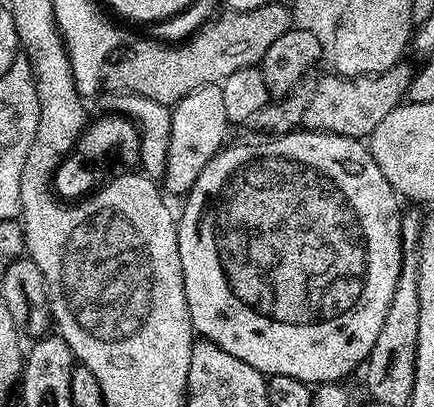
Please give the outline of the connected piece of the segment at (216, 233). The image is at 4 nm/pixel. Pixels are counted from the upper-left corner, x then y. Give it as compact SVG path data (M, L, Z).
M297 129L285 135L265 138L265 143L240 143L237 147L225 146L198 173L198 181L188 190L184 212L179 212L178 257L182 261L182 277L186 289L186 305L190 313L193 332L200 339L208 339L214 345L226 349L230 357L246 361L263 375L298 377L309 385L338 383L356 366L363 364L378 341L382 321L394 301L394 285L398 285L398 273L404 264L404 250L400 236L401 200L390 181L382 177L382 169L374 161L371 150L361 140L345 135L331 135L325 131Z

